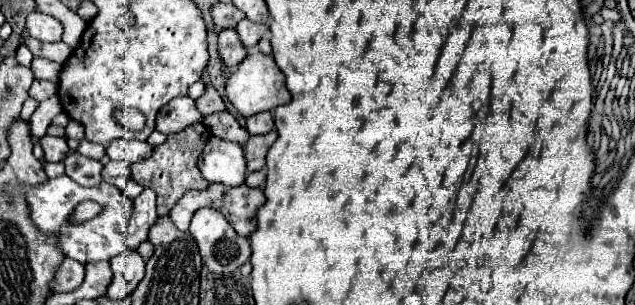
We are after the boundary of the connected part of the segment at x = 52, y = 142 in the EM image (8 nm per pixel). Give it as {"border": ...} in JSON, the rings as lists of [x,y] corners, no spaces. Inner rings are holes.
{"border":[[[45,134],[45,136],[39,138],[39,144],[41,144],[43,152],[45,152],[45,160],[47,162],[59,162],[69,154],[65,138],[57,138],[57,136],[47,136]]]}

